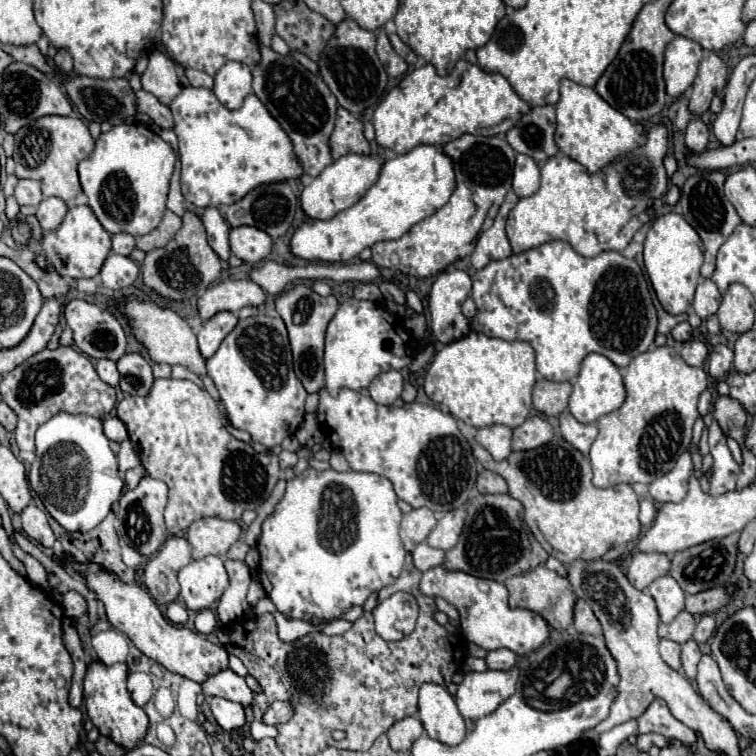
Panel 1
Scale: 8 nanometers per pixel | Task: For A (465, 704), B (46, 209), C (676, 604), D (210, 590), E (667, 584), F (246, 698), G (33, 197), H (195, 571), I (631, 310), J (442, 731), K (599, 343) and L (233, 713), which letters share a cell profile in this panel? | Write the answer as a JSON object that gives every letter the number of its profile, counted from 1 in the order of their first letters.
{"A":1,"B":2,"C":3,"D":4,"E":3,"F":5,"G":6,"H":4,"I":7,"J":8,"K":7,"L":9}

